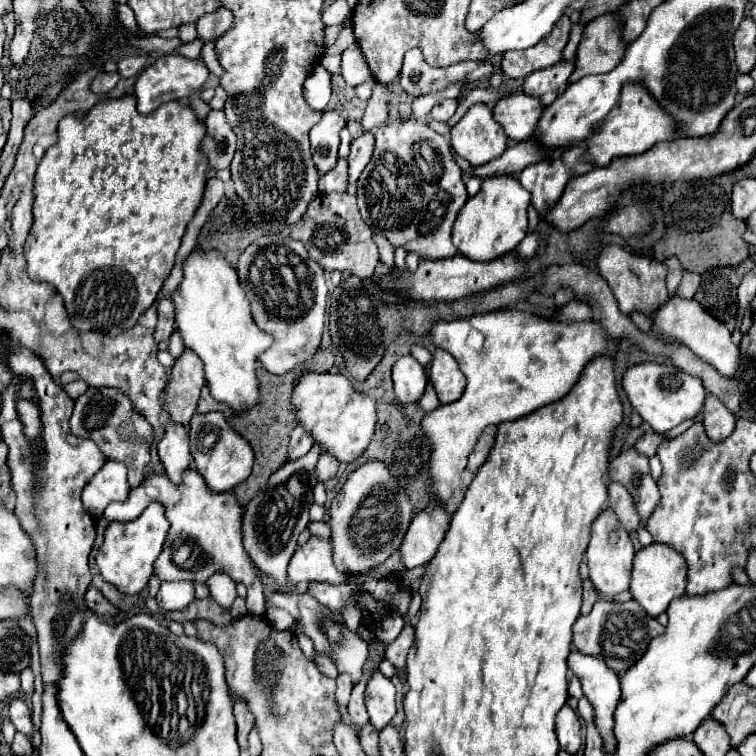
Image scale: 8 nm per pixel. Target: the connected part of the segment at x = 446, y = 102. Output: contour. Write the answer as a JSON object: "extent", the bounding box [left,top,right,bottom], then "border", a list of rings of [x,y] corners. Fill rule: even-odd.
{"extent":[431,99,457,121],"border":[[[443,99],[439,105],[433,107],[431,111],[431,117],[437,119],[437,121],[447,121],[457,109],[457,99]]]}

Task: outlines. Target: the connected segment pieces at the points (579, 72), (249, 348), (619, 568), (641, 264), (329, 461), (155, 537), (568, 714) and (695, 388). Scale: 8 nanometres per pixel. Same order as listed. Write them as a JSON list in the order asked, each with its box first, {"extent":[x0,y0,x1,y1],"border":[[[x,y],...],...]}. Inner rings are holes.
[{"extent":[569,13,627,83],"border":[[[613,13],[595,17],[583,31],[577,47],[575,71],[571,73],[569,83],[575,83],[585,75],[597,75],[615,69],[623,59],[625,47],[627,43],[623,39],[619,17]]]},{"extent":[171,249,273,411],"border":[[[193,249],[183,259],[183,279],[173,291],[171,301],[175,305],[177,331],[181,333],[185,347],[193,349],[193,353],[203,361],[211,395],[217,401],[227,403],[233,411],[255,405],[259,399],[255,381],[257,355],[271,347],[273,337],[255,325],[237,271],[225,261],[223,253],[217,249]]]},{"extent":[587,509,635,599],"border":[[[613,509],[601,511],[601,515],[591,525],[591,543],[587,549],[589,575],[591,575],[591,583],[595,585],[597,593],[603,593],[607,599],[613,599],[617,593],[629,589],[633,555],[635,555],[635,549],[629,539],[629,533],[617,521],[615,511]]]},{"extent":[597,245,669,317],"border":[[[603,245],[597,257],[597,269],[599,273],[605,277],[605,281],[609,283],[613,295],[619,301],[619,309],[629,315],[633,311],[643,313],[645,317],[653,317],[655,311],[663,305],[663,301],[669,299],[667,293],[667,267],[663,263],[657,263],[655,259],[647,259],[647,257],[637,257],[627,253],[623,247],[619,245]]]},{"extent":[315,453,339,481],"border":[[[321,453],[317,467],[315,467],[315,475],[319,481],[327,481],[337,473],[339,461],[335,461],[335,457],[329,457],[329,453]]]},{"extent":[95,501,169,595],"border":[[[151,501],[149,507],[129,523],[109,523],[103,535],[103,543],[99,545],[95,563],[103,575],[103,579],[115,585],[125,595],[139,593],[153,575],[153,563],[159,557],[167,531],[169,519],[165,517],[165,507],[159,501]]]},{"extent":[555,705,581,755],"border":[[[565,705],[555,719],[555,733],[559,739],[559,747],[563,751],[567,751],[569,755],[575,755],[581,747],[581,731],[579,731],[579,719],[575,715],[575,711]]]},{"extent":[623,363,705,433],"border":[[[637,363],[629,367],[623,375],[623,389],[633,405],[633,409],[649,423],[657,433],[667,433],[679,423],[693,419],[703,403],[705,403],[705,387],[699,377],[691,377],[689,373],[679,371],[677,367],[659,365],[659,363]]]}]

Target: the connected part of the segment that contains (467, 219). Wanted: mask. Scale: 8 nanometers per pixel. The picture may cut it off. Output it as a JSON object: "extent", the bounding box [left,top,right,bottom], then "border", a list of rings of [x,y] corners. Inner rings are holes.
{"extent":[453,175,531,261],"border":[[[507,175],[485,179],[481,191],[463,205],[455,221],[453,243],[457,251],[473,261],[491,261],[513,251],[527,235],[529,203],[531,195],[527,193],[527,189],[523,189],[523,185],[519,185],[517,177]]]}

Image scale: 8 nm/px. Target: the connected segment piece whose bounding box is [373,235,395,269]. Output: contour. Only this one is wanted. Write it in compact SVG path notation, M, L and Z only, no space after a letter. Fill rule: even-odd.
M373 235L373 241L377 243L377 247L379 247L379 253L381 253L381 261L389 267L389 269L393 269L393 245L383 237L383 235Z

